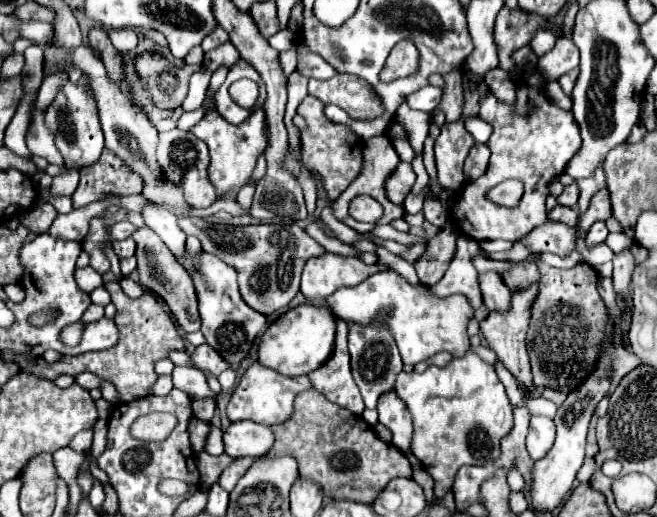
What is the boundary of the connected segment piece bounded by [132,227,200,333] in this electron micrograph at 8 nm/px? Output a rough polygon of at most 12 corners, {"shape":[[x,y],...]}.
{"shape":[[148,227],[132,233],[140,283],[182,331],[200,329],[198,297],[182,265]]}

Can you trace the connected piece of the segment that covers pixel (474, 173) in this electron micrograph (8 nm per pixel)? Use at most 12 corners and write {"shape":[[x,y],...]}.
{"shape":[[476,143],[464,163],[466,181],[478,179],[488,165],[490,149]]}

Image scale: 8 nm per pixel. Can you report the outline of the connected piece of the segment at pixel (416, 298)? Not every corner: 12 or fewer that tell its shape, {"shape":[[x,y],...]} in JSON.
{"shape":[[396,271],[326,299],[336,317],[368,323],[394,307],[402,361],[464,357],[474,309]]}

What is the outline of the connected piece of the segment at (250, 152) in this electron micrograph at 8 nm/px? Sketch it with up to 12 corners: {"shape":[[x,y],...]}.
{"shape":[[208,109],[192,133],[218,197],[242,187],[266,149],[262,109],[232,125]]}

